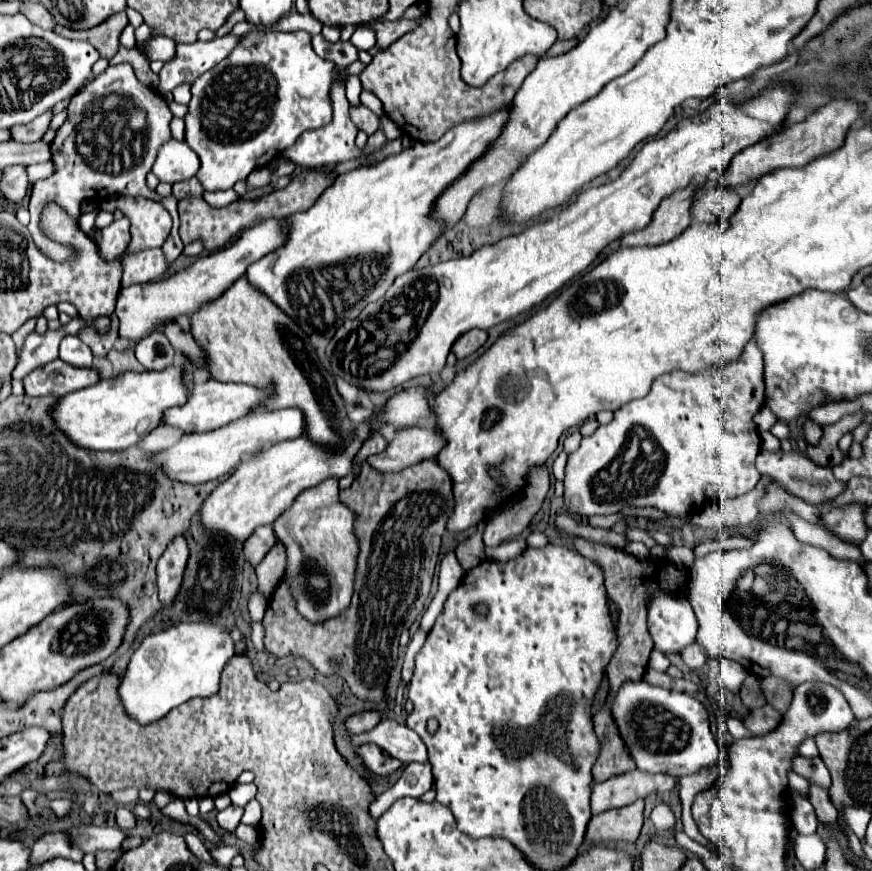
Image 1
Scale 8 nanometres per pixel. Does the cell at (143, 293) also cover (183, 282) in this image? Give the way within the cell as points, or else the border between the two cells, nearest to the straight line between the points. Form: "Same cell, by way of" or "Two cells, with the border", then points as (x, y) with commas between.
Same cell, by way of (163, 290)

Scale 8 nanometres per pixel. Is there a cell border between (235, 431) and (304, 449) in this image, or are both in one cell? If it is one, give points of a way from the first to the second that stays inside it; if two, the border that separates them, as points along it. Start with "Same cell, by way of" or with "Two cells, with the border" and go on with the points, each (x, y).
Two cells, with the border (251, 455), (255, 455), (255, 453), (261, 452), (263, 449), (267, 447), (272, 447), (274, 444), (277, 444), (278, 442), (299, 438), (303, 435)

